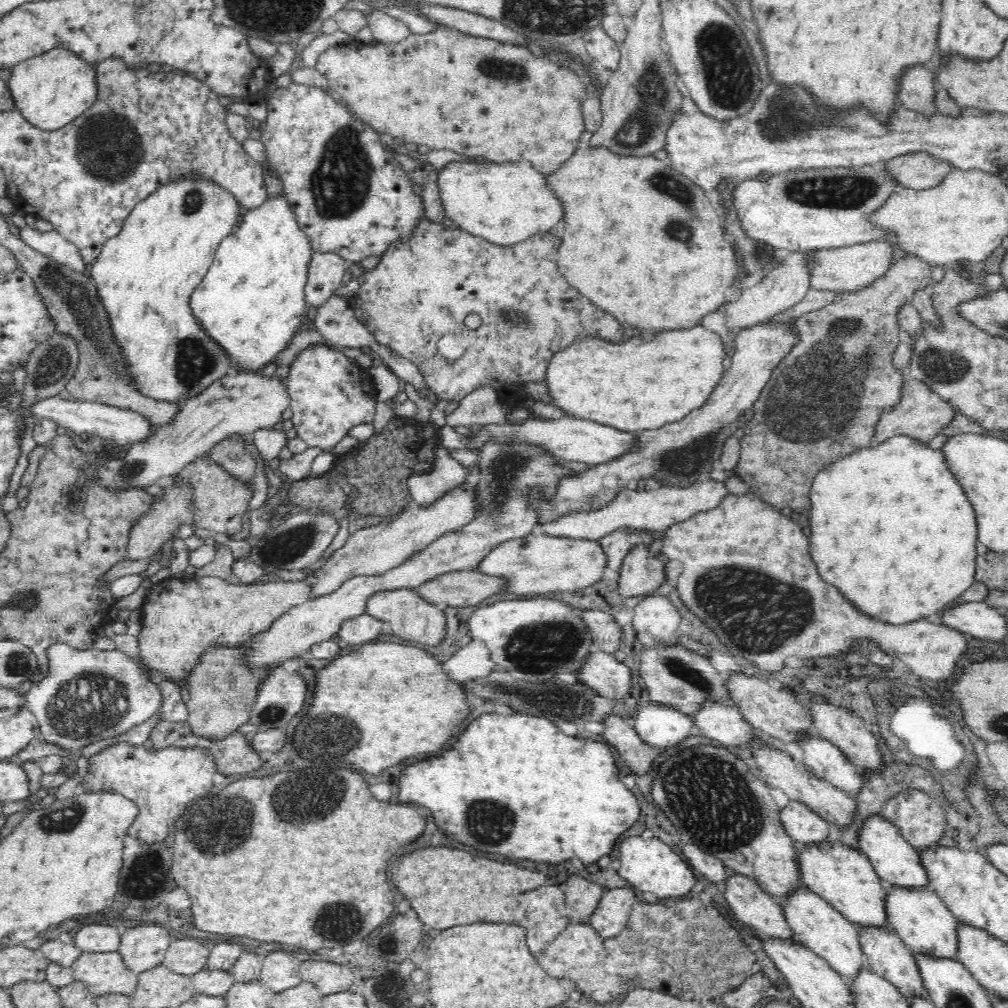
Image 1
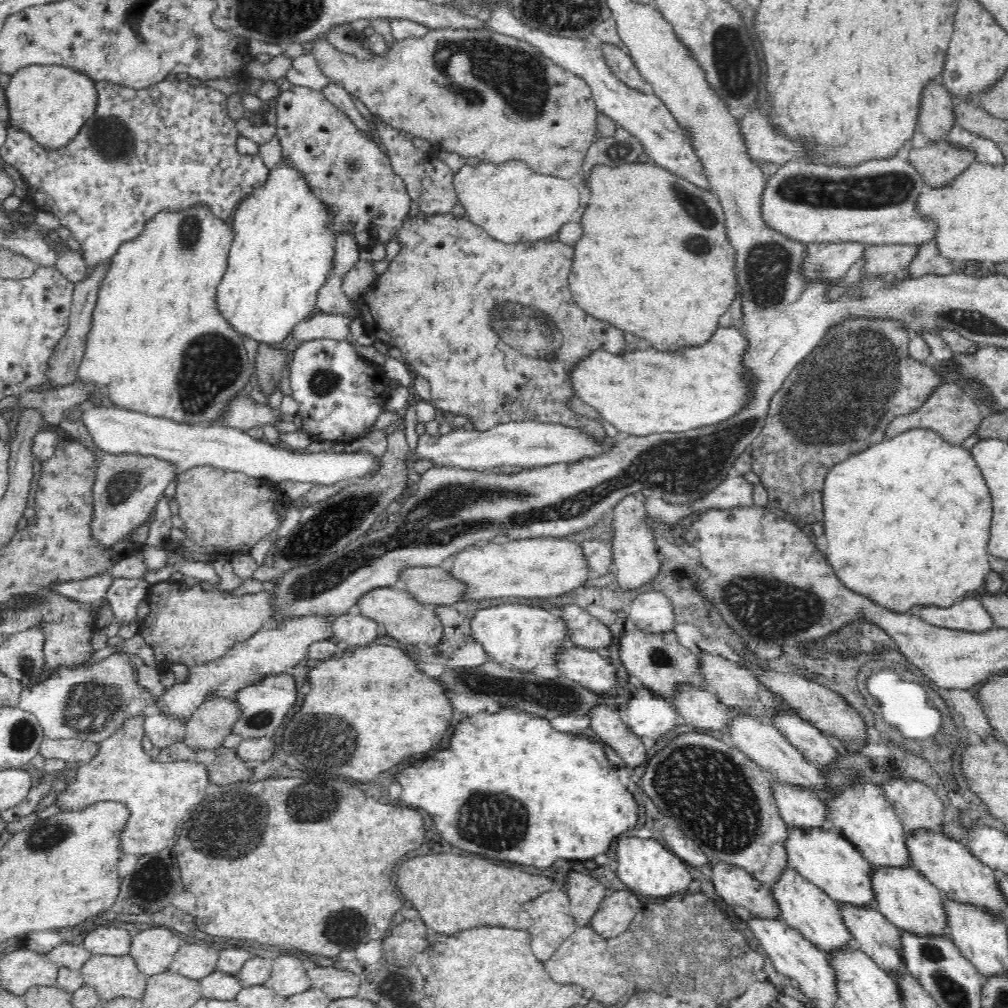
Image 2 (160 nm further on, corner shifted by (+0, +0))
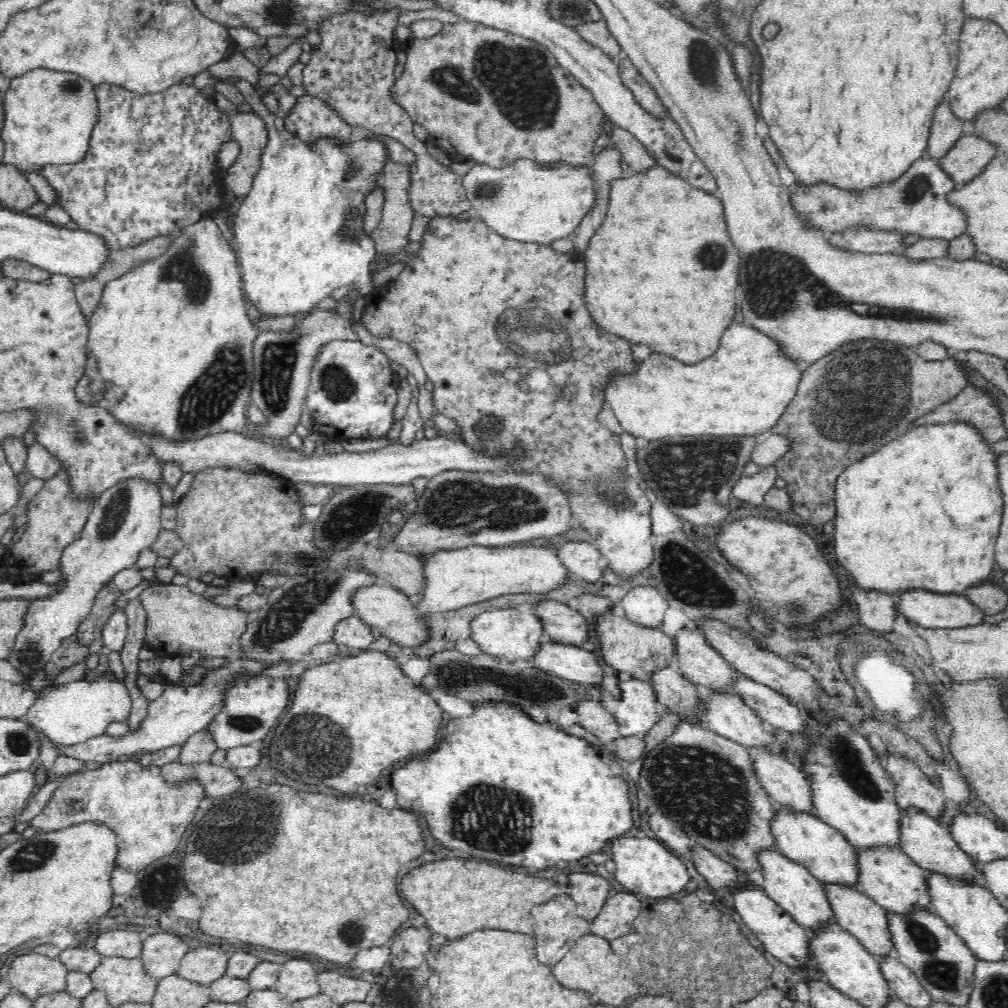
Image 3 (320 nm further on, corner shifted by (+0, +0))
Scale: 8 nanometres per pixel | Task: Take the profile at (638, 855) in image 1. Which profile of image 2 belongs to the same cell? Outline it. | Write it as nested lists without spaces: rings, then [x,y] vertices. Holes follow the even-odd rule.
[[[652,836],[620,838],[616,844],[618,852],[618,878],[633,892],[646,896],[663,897],[678,895],[691,885],[692,876],[685,861],[674,856],[670,850],[660,846]]]

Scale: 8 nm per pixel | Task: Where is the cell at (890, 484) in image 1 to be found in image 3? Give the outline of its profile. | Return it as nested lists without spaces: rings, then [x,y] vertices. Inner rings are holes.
[[[950,422],[950,424],[940,424],[940,425],[926,425],[926,426],[916,426],[911,427],[902,436],[896,437],[894,440],[887,442],[884,446],[881,446],[879,450],[876,450],[873,454],[861,458],[860,460],[851,462],[848,466],[845,466],[836,476],[833,482],[833,506],[835,511],[835,516],[832,520],[834,524],[834,554],[836,554],[836,560],[838,564],[850,574],[850,578],[854,580],[856,589],[864,588],[873,590],[874,592],[881,592],[882,594],[900,594],[900,592],[906,592],[906,590],[927,590],[928,592],[933,592],[934,594],[946,594],[946,595],[962,595],[968,588],[972,586],[980,585],[982,580],[986,580],[990,574],[992,574],[992,566],[994,566],[994,549],[995,540],[997,537],[997,530],[1000,526],[1001,519],[1001,506],[1002,497],[999,484],[997,484],[997,476],[995,473],[995,459],[996,453],[990,450],[988,442],[984,442],[977,434],[977,430],[973,430],[971,426],[963,424],[963,422]]]

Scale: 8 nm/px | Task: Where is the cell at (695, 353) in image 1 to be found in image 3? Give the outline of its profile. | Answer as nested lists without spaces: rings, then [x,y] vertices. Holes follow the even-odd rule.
[[[732,322],[730,326],[724,329],[719,340],[718,348],[709,356],[700,359],[695,363],[683,363],[675,358],[664,356],[657,352],[652,352],[648,358],[642,360],[640,364],[634,366],[634,370],[629,373],[620,373],[616,371],[612,373],[606,380],[605,385],[602,388],[603,402],[609,406],[612,410],[617,421],[620,423],[622,430],[630,436],[646,438],[646,440],[659,439],[664,437],[693,437],[696,435],[707,434],[750,434],[756,435],[756,432],[762,432],[766,428],[770,428],[774,424],[774,420],[780,416],[780,412],[784,410],[784,406],[788,404],[788,398],[792,398],[792,394],[796,392],[796,382],[800,378],[800,374],[803,370],[799,370],[797,364],[793,364],[791,360],[787,360],[779,348],[773,344],[768,337],[764,336],[761,332],[757,332],[755,328],[752,328],[746,323],[740,324],[738,322]]]

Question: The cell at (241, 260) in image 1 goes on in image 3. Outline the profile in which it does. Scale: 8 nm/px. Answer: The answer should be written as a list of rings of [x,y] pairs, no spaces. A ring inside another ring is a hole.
[[[233,78],[232,82],[240,89],[253,112],[264,121],[268,137],[252,188],[241,197],[229,216],[240,262],[241,298],[260,314],[259,320],[264,321],[306,316],[312,313],[318,302],[326,296],[336,296],[336,290],[348,283],[358,284],[358,294],[368,296],[375,290],[369,268],[376,250],[371,236],[362,232],[361,218],[364,200],[374,193],[374,182],[380,180],[383,162],[388,159],[383,146],[369,138],[352,142],[350,146],[329,140],[320,140],[316,146],[303,144],[285,129],[280,116],[268,109],[253,85],[243,78]]]

